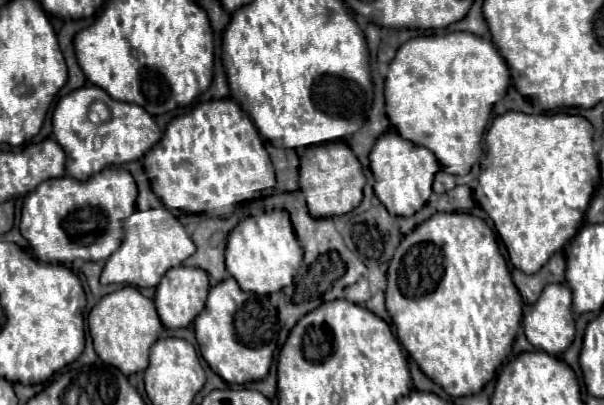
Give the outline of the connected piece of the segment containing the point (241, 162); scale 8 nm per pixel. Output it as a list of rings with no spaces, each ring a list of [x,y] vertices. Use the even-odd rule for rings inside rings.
[[[233,99],[199,103],[189,113],[173,118],[163,139],[145,155],[143,167],[153,193],[167,209],[201,213],[207,217],[229,217],[241,203],[255,199],[257,191],[275,187],[275,169],[263,147],[263,139],[249,115]]]

